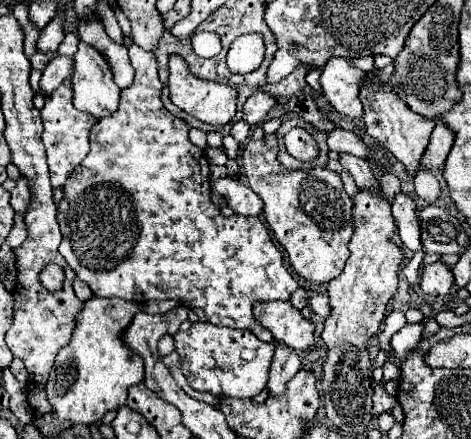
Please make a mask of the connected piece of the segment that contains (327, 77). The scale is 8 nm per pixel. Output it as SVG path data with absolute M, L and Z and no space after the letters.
M330 58L322 70L320 86L324 98L332 104L332 108L350 118L362 116L362 102L358 98L360 92L360 76L362 70L350 66L346 58Z

